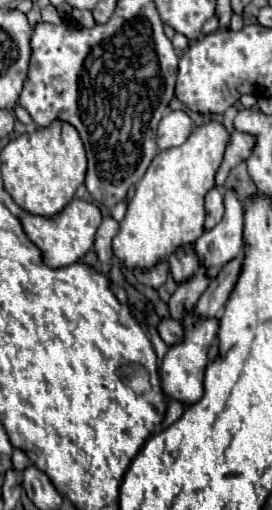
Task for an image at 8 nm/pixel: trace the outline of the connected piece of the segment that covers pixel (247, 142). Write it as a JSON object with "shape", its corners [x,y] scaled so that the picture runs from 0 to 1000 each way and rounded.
{"shape":[[[871,253],[849,257],[842,265],[842,284],[827,292],[827,308],[820,308],[820,320],[790,343],[790,359],[813,367],[842,331],[864,327],[871,320],[901,316],[938,292],[938,269],[923,269],[923,261],[879,261]]]}

